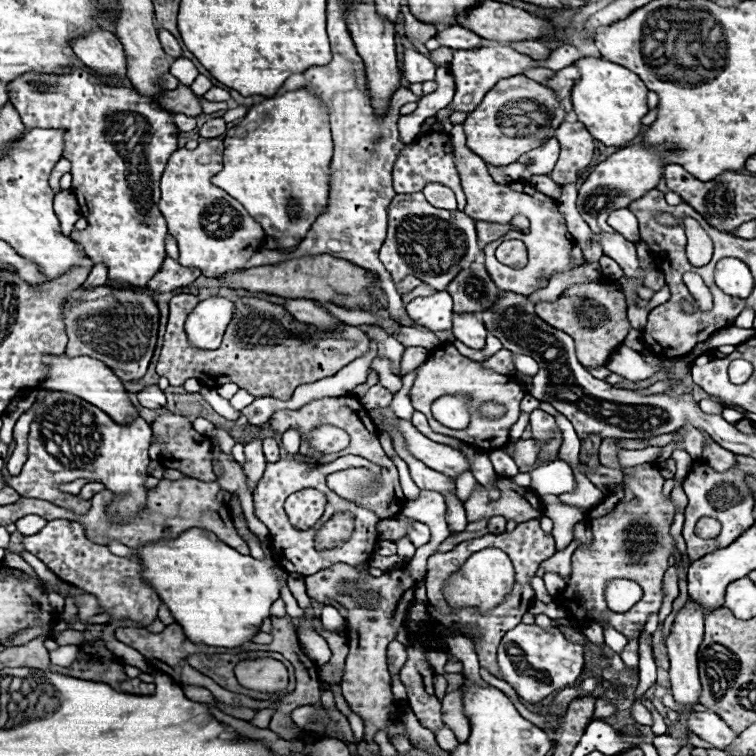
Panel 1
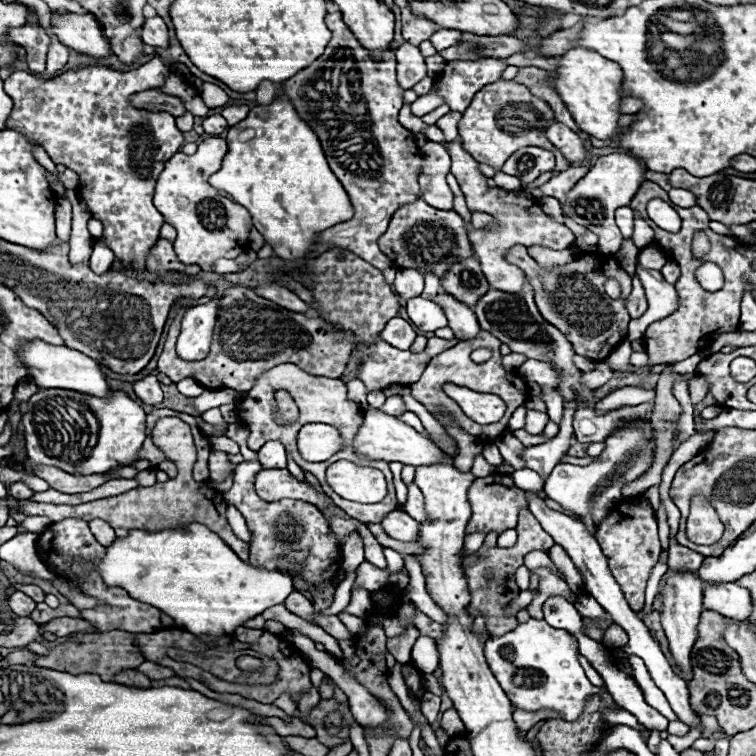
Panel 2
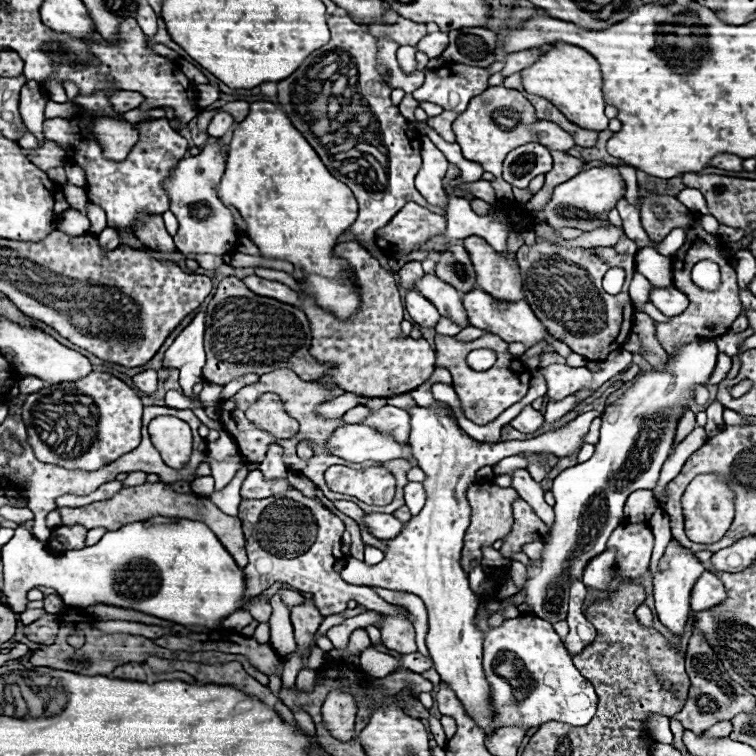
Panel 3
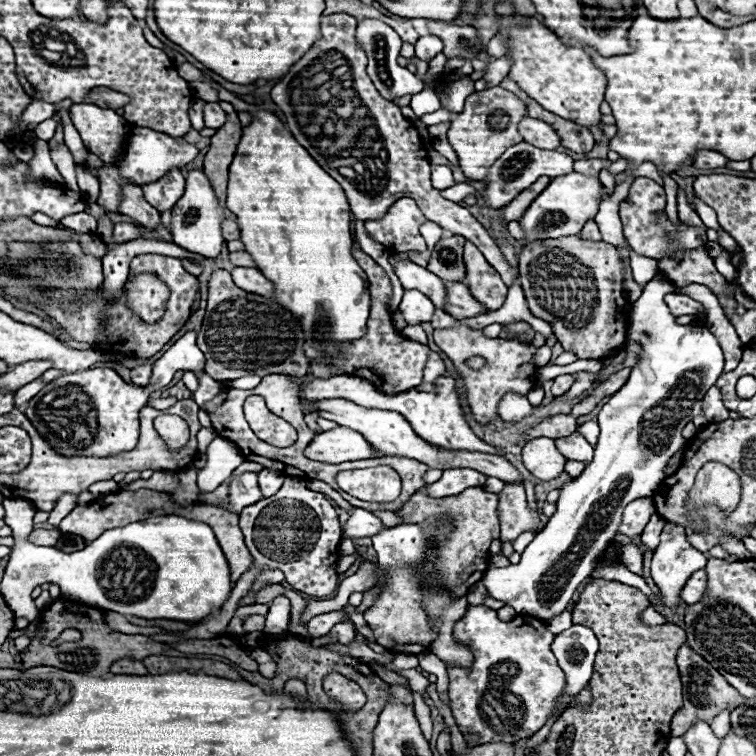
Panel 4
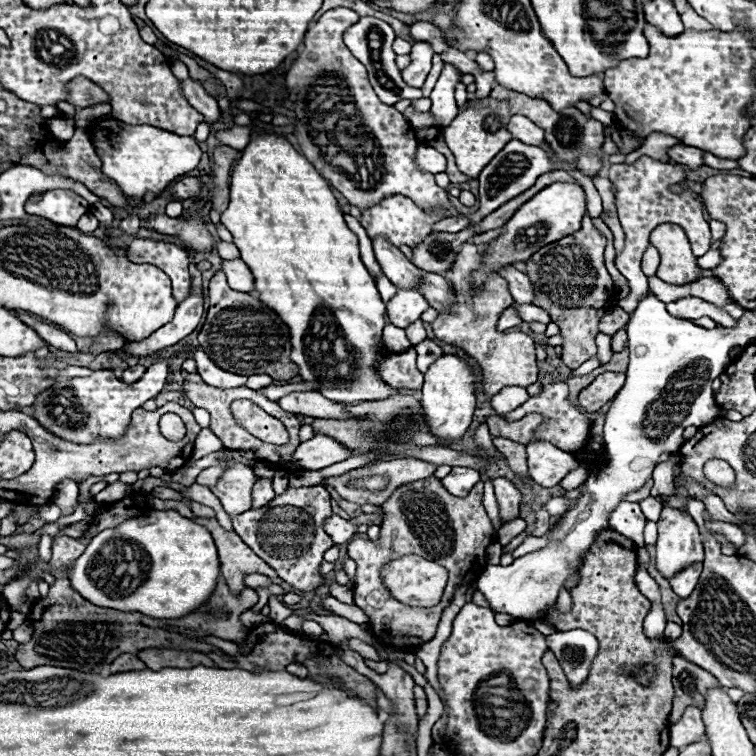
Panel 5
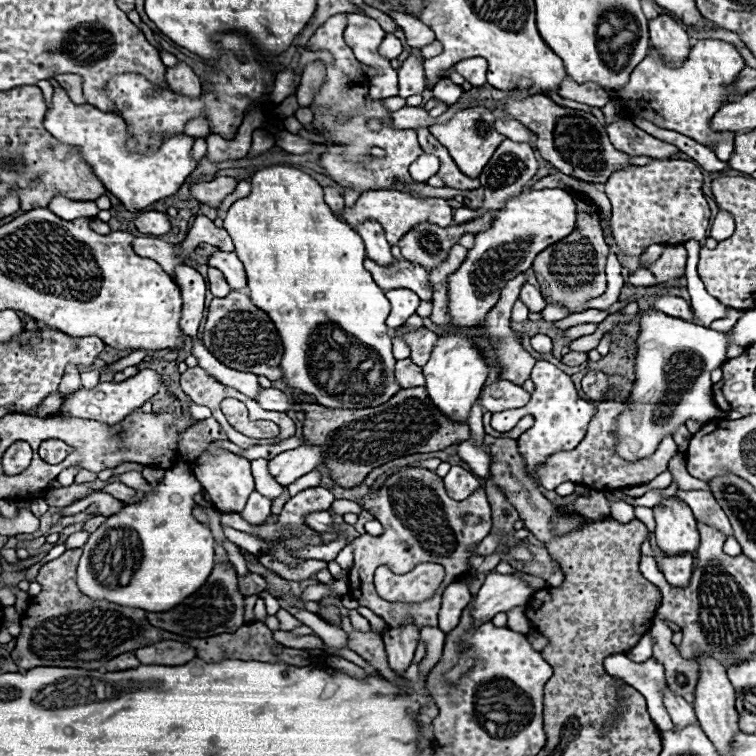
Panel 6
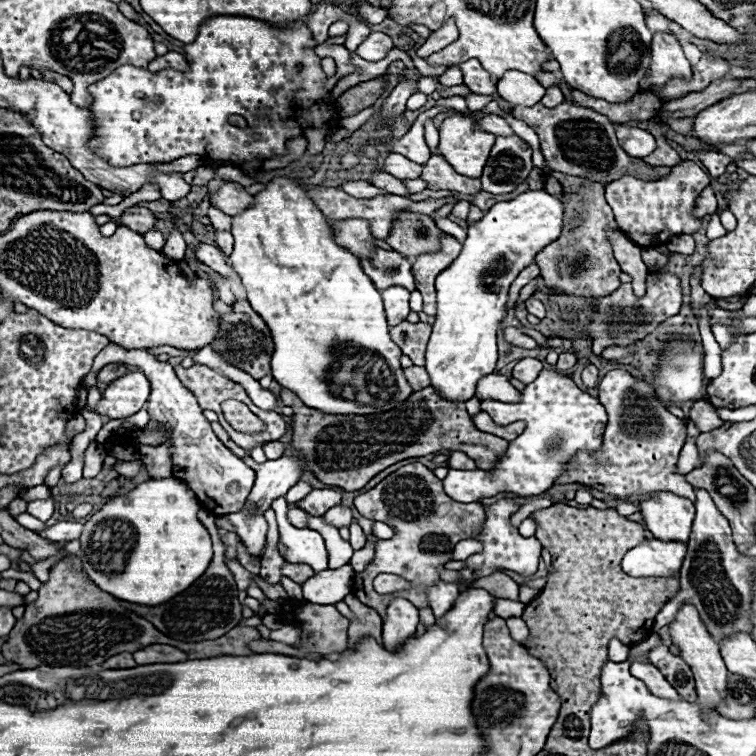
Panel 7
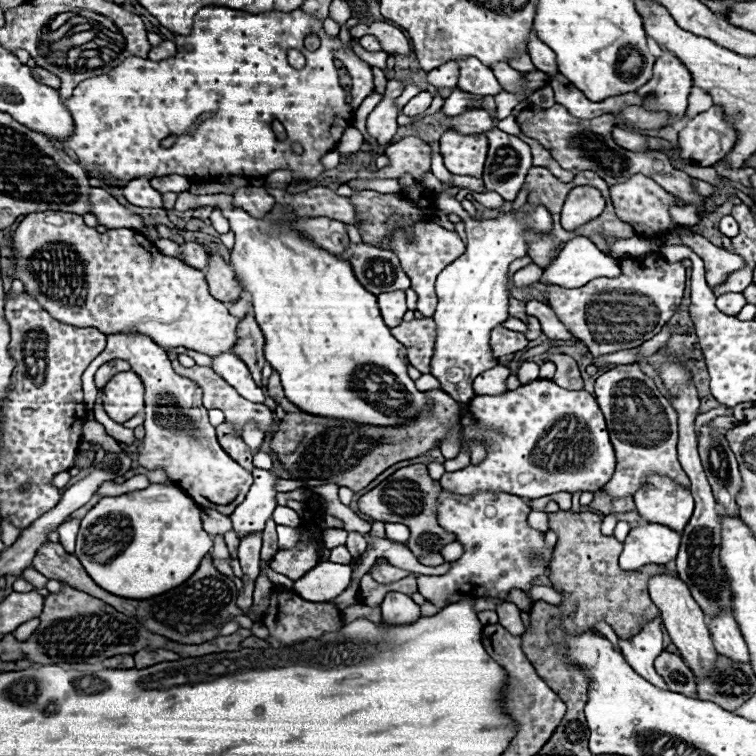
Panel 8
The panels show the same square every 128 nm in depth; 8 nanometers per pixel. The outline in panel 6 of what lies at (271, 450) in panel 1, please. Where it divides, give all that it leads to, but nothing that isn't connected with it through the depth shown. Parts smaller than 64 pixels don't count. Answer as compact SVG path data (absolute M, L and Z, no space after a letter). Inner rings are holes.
M252 492L250 494L250 498L248 498L248 504L246 504L246 508L240 512L250 524L262 524L264 522L264 518L270 514L270 508L272 508L272 502L266 498L266 496L262 496L260 492Z

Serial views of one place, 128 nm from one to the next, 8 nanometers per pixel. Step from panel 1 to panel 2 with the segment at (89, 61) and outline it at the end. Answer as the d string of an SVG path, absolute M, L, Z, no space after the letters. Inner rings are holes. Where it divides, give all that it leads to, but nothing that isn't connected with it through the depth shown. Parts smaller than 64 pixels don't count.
M54 14L52 16L54 34L62 44L76 50L78 54L92 56L96 60L104 60L112 56L110 42L102 34L98 22L92 14Z

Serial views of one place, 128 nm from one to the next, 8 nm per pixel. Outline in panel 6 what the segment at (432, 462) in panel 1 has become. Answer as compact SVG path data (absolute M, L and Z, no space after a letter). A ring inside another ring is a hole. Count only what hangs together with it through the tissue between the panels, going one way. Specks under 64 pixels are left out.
M302 444L294 450L286 450L278 456L274 456L268 462L268 470L270 474L282 484L288 486L292 484L296 478L316 470L318 466L322 466L322 450L316 444Z

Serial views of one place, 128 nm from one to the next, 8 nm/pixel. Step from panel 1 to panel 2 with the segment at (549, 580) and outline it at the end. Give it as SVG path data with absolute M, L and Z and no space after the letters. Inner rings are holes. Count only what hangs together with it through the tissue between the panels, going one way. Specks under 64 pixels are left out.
M538 590L521 591L520 594L518 594L518 596L506 606L506 613L514 614L525 609L530 604L530 600L532 600L536 594L538 594Z

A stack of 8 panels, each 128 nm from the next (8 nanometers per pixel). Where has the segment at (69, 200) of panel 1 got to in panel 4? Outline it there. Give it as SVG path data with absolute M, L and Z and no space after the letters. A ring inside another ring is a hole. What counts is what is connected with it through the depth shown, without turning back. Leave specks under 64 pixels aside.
M86 212L66 216L60 224L70 230L76 230L76 232L96 232L96 220L94 220L94 216L86 214Z

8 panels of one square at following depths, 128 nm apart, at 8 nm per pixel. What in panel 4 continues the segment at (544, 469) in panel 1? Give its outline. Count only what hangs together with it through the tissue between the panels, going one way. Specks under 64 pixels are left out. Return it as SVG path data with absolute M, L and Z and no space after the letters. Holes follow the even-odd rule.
M658 272L630 308L628 340L640 342L642 352L638 354L640 360L632 368L628 382L602 406L598 414L600 440L596 444L592 462L586 464L580 476L568 480L560 488L554 516L548 520L544 530L540 530L536 538L526 546L526 550L522 552L522 560L518 564L510 564L508 568L488 568L482 578L488 594L496 600L506 602L518 614L532 614L540 620L550 620L566 610L566 606L572 602L574 590L594 572L604 548L618 532L622 510L626 508L626 504L636 498L654 494L664 482L666 476L662 470L666 462L684 444L682 428L702 412L702 398L706 390L714 386L722 374L724 356L716 336L704 326L676 324L676 318L668 312L664 296L672 290L676 290L676 286Z

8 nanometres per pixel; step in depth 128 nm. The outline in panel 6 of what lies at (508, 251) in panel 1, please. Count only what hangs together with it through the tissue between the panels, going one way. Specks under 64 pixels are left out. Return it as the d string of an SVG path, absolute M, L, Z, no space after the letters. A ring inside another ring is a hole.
M574 194L574 196L578 200L578 214L580 214L574 234L568 234L560 242L548 246L532 262L532 270L538 278L546 304L562 304L566 306L568 314L584 312L588 300L598 298L606 292L604 264L606 264L606 254L608 254L608 246L604 242L596 204L584 194ZM568 352L562 356L562 362L568 364L568 366L580 366L588 360L588 354L586 352Z

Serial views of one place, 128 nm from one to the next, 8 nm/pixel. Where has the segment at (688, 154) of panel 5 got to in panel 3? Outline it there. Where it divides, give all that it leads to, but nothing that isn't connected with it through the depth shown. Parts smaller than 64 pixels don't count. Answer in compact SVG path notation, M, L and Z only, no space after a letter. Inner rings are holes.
M718 154L714 160L712 160L712 166L716 168L722 168L722 170L732 170L732 172L742 172L742 162L744 158L740 156L734 156L734 154Z

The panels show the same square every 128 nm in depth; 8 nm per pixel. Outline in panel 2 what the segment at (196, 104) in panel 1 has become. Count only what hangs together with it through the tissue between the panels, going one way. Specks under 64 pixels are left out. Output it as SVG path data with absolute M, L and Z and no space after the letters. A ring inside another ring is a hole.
M146 90L146 92L140 92L140 94L134 94L130 98L130 102L136 106L136 108L146 108L146 110L164 110L164 112L170 112L172 116L182 116L184 112L188 112L184 108L184 102L176 96L170 96L170 94L164 94L160 90Z

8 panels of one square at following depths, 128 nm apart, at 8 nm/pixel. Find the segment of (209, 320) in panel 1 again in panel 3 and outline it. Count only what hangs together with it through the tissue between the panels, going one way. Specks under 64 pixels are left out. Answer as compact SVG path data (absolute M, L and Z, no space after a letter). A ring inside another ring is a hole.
M198 312L194 320L178 334L178 338L172 342L172 346L166 350L164 368L178 368L181 376L181 387L183 394L196 399L197 396L192 392L192 387L196 382L202 382L202 366L206 362L204 354L204 312Z

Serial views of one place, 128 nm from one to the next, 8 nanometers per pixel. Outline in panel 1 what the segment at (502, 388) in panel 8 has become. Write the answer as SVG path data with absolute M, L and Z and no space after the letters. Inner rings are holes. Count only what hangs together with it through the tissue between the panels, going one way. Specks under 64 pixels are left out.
M534 410L530 414L530 426L532 426L532 438L542 444L538 448L538 458L554 460L562 444L562 432L556 426L554 416L546 414L544 410Z

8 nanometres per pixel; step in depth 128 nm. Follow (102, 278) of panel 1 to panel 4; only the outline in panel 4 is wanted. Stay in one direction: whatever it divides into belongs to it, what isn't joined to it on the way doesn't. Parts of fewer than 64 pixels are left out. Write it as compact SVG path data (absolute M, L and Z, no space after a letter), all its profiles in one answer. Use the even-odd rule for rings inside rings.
M116 224L114 226L114 242L128 242L128 240L134 240L134 238L140 238L140 228L134 226L134 224Z

